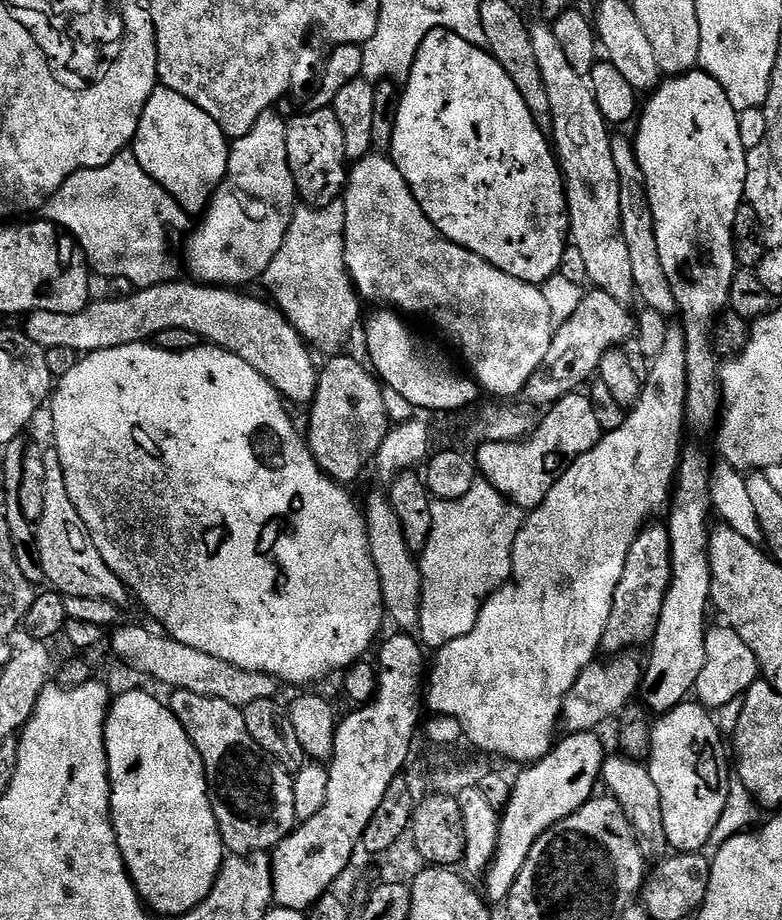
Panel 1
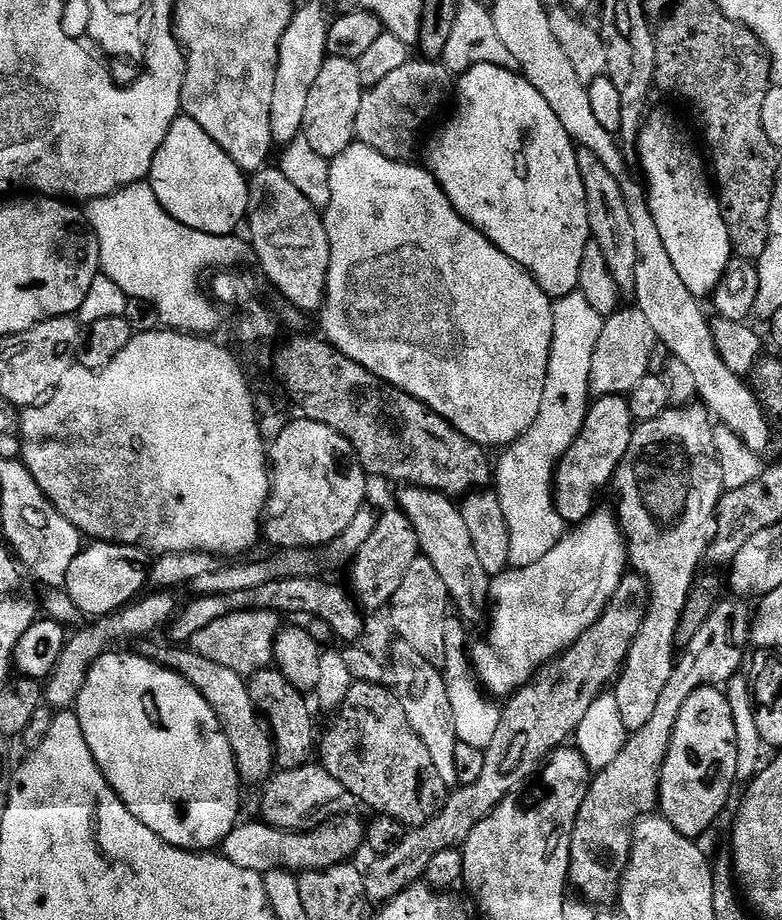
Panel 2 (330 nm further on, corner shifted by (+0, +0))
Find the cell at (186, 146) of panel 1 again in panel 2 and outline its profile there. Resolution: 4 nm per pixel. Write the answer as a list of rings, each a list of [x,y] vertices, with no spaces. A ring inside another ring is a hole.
[[[183,114],[176,117],[166,142],[154,154],[150,183],[158,202],[182,226],[218,237],[233,235],[236,227],[245,223],[249,177],[194,118]]]

